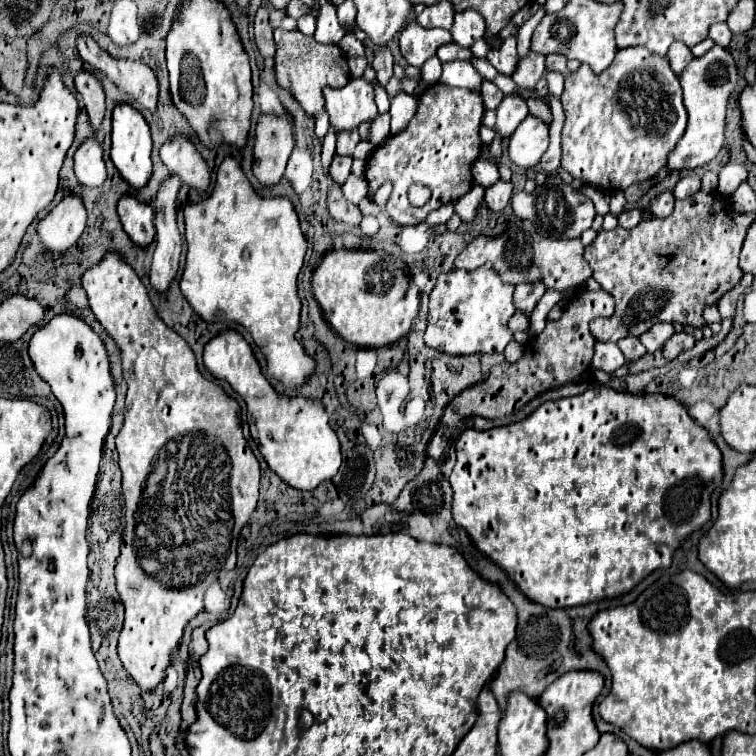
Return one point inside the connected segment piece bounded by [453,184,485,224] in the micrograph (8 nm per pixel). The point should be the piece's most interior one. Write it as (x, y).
(466, 207)

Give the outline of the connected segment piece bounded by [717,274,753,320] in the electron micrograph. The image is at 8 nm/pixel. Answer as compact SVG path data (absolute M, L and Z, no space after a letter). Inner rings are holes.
M745 274L745 276L741 278L741 282L739 282L735 288L731 288L729 292L725 292L723 298L717 302L717 308L719 308L719 314L721 314L723 320L725 320L725 318L735 318L737 300L739 300L739 296L741 296L747 288L751 288L751 282L753 282L753 276L751 276L751 274Z

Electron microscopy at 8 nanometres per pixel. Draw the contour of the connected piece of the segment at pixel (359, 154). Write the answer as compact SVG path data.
M361 140L356 146L352 155L353 159L367 160L374 149L374 145L371 142Z

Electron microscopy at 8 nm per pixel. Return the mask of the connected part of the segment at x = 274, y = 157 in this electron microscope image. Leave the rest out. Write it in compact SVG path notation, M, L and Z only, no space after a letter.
M263 114L255 128L255 150L253 150L255 178L267 188L279 184L291 152L293 152L291 124L285 118Z

